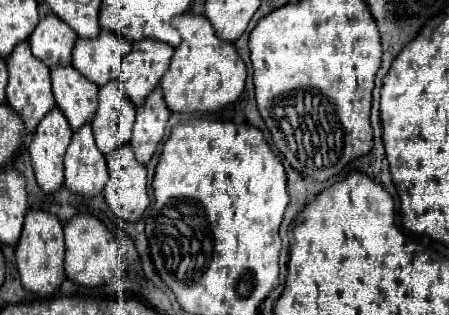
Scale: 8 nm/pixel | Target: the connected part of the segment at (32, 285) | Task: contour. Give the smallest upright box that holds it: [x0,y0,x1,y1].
[16,209,64,297]

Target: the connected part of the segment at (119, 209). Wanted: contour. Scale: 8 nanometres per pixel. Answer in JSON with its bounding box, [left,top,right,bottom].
[104,143,150,221]

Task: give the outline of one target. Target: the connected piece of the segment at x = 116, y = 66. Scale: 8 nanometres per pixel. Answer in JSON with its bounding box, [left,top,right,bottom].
[72,31,130,85]

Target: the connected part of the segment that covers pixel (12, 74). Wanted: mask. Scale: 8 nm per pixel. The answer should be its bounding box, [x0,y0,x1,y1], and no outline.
[6,41,56,131]

